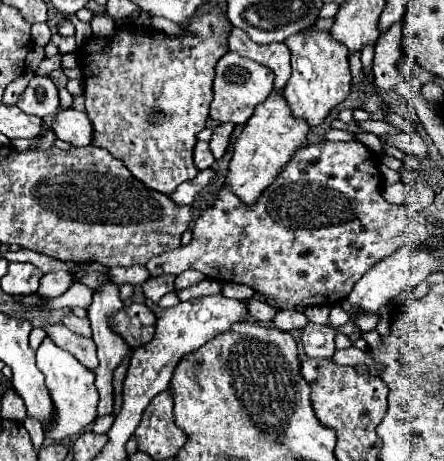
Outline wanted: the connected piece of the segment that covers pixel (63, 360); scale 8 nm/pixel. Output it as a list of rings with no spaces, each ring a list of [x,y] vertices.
[[[47,336],[43,338],[43,342],[37,350],[37,368],[45,374],[45,386],[49,388],[55,410],[57,410],[57,422],[47,432],[47,438],[63,440],[63,438],[79,434],[97,416],[99,394],[93,384],[95,374],[91,370],[87,370],[73,354],[67,354],[67,350],[55,346],[55,342],[51,342],[51,338],[47,338]]]

